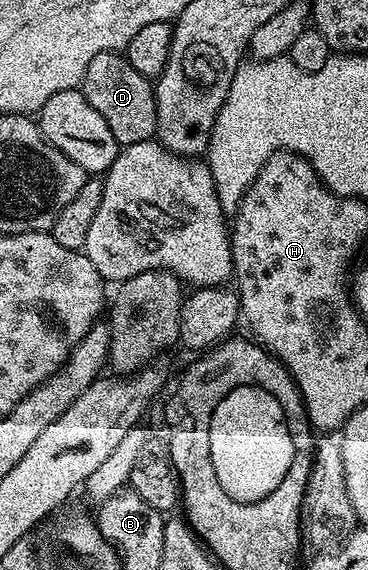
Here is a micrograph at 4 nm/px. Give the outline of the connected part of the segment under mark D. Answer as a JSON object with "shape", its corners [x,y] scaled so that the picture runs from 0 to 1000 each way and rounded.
{"shape":[[[323,91],[255,96],[234,118],[223,144],[231,174],[288,209],[318,254],[361,254],[416,246],[424,239],[424,161],[405,137],[353,118],[345,98]]]}

